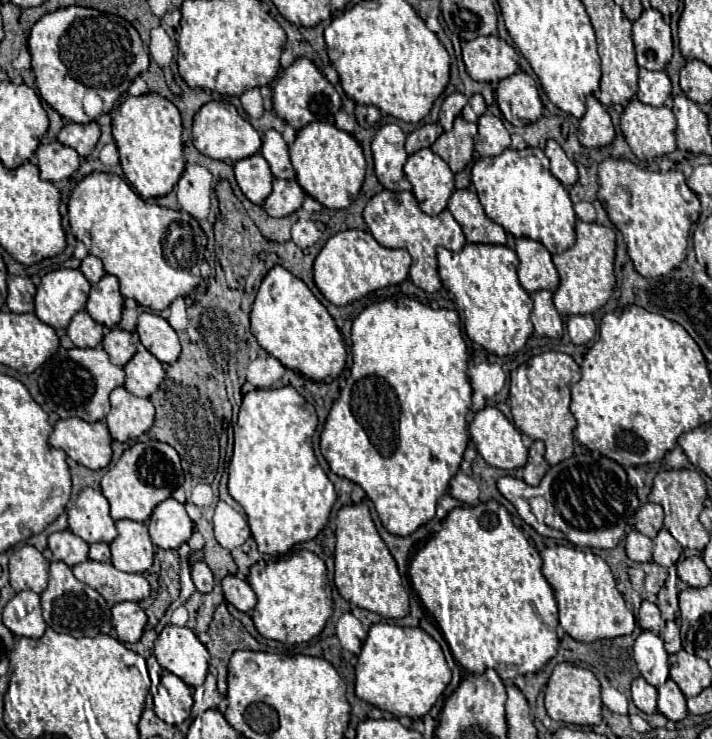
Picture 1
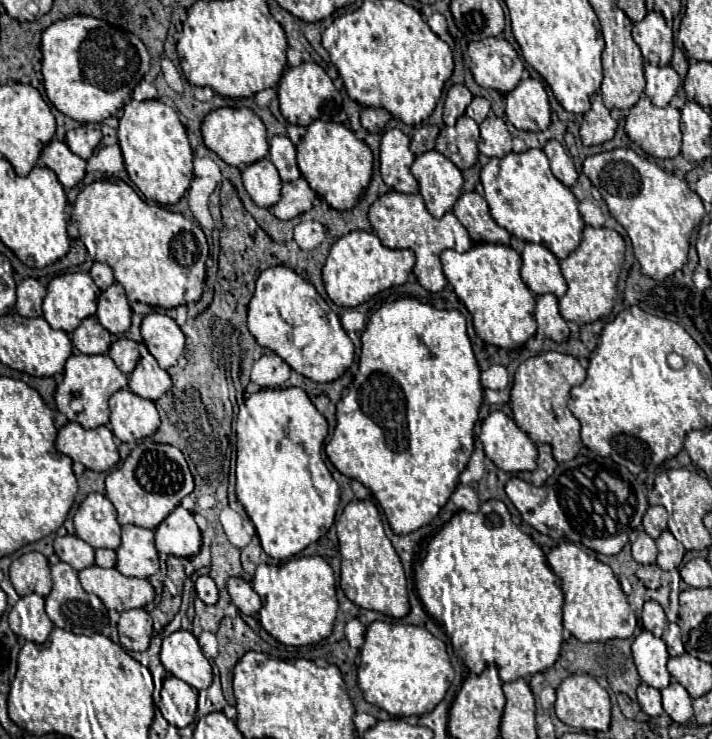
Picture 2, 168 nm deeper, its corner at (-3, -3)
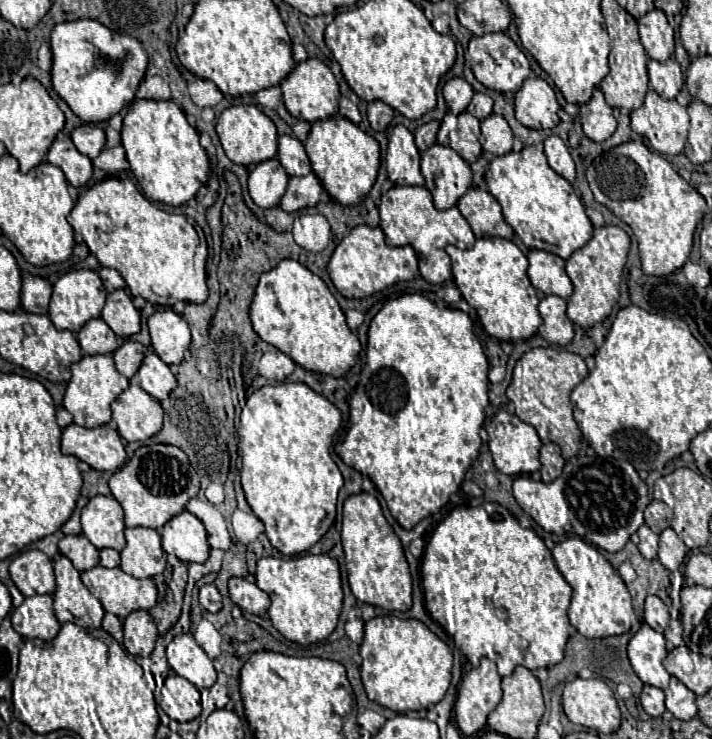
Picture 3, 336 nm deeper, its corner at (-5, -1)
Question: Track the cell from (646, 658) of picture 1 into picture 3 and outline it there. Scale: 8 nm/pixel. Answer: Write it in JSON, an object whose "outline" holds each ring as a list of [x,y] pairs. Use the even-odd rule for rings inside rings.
{"outline":[[[644,623],[628,643],[628,657],[632,669],[646,685],[666,689],[670,683],[670,673],[664,669],[666,641],[662,633]]]}

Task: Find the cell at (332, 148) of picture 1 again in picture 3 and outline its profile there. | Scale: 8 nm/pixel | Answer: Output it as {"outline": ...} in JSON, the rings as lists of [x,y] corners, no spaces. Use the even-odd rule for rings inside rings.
{"outline":[[[336,115],[312,123],[304,147],[312,163],[312,171],[322,181],[322,187],[336,203],[358,205],[370,193],[380,167],[380,147],[374,137],[360,131],[352,121]]]}

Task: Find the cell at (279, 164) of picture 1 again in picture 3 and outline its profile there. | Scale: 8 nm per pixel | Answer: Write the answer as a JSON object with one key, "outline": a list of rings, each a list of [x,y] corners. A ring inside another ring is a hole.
{"outline":[[[280,135],[278,137],[278,161],[286,169],[286,173],[292,175],[306,175],[310,173],[310,159],[304,151],[304,145],[292,137],[292,135]]]}

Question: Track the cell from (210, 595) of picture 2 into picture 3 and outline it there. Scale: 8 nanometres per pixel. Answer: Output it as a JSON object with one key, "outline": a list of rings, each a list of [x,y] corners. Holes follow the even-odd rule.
{"outline":[[[202,585],[200,587],[200,605],[210,613],[216,613],[222,607],[222,595],[218,593],[216,585]]]}

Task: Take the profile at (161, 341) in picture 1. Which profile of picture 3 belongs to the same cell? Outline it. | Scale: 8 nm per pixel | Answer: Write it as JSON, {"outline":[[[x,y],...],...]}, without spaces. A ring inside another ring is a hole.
{"outline":[[[172,309],[156,311],[148,317],[152,347],[168,365],[178,365],[190,347],[188,323]]]}

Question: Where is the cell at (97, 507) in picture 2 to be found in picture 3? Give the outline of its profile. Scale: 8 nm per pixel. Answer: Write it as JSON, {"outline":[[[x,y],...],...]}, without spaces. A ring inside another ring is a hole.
{"outline":[[[96,495],[82,509],[82,533],[98,549],[112,547],[120,551],[124,539],[124,511],[114,497]]]}

